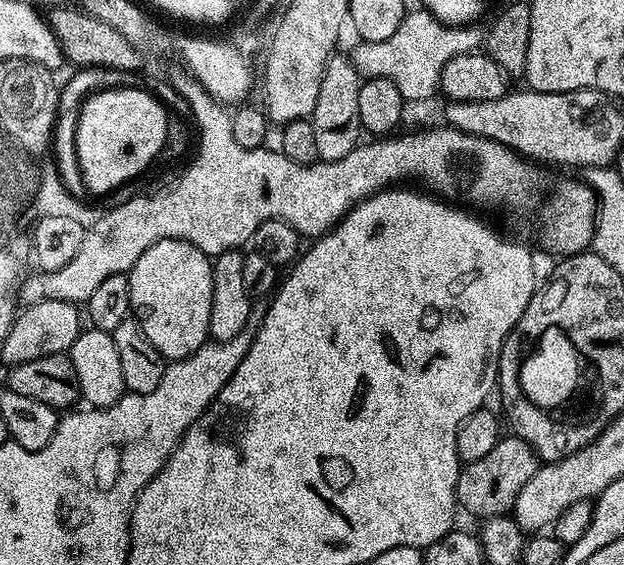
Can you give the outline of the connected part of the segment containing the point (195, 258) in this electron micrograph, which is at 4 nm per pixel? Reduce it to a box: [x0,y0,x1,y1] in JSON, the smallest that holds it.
[130,240,212,362]

